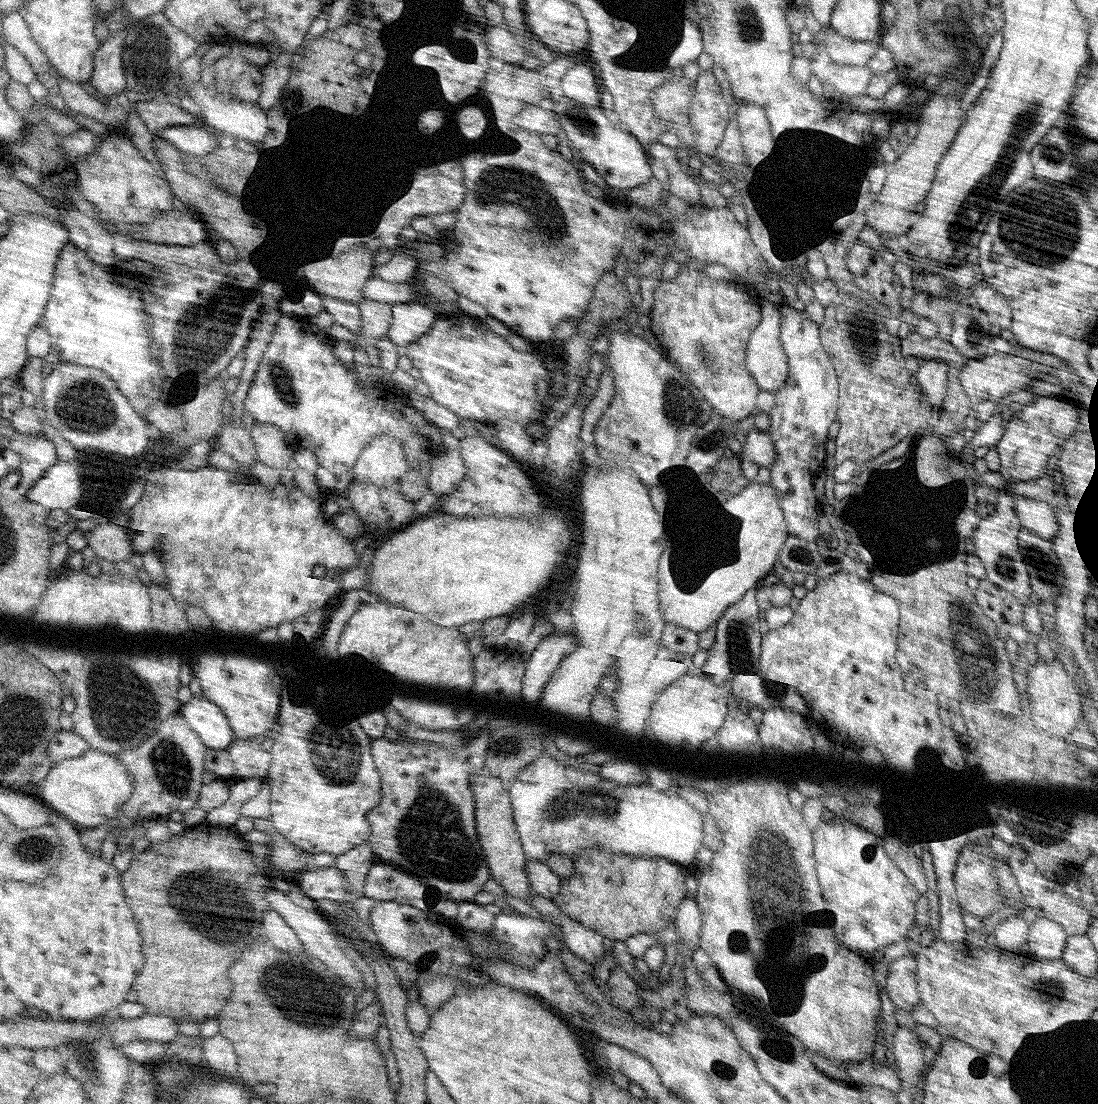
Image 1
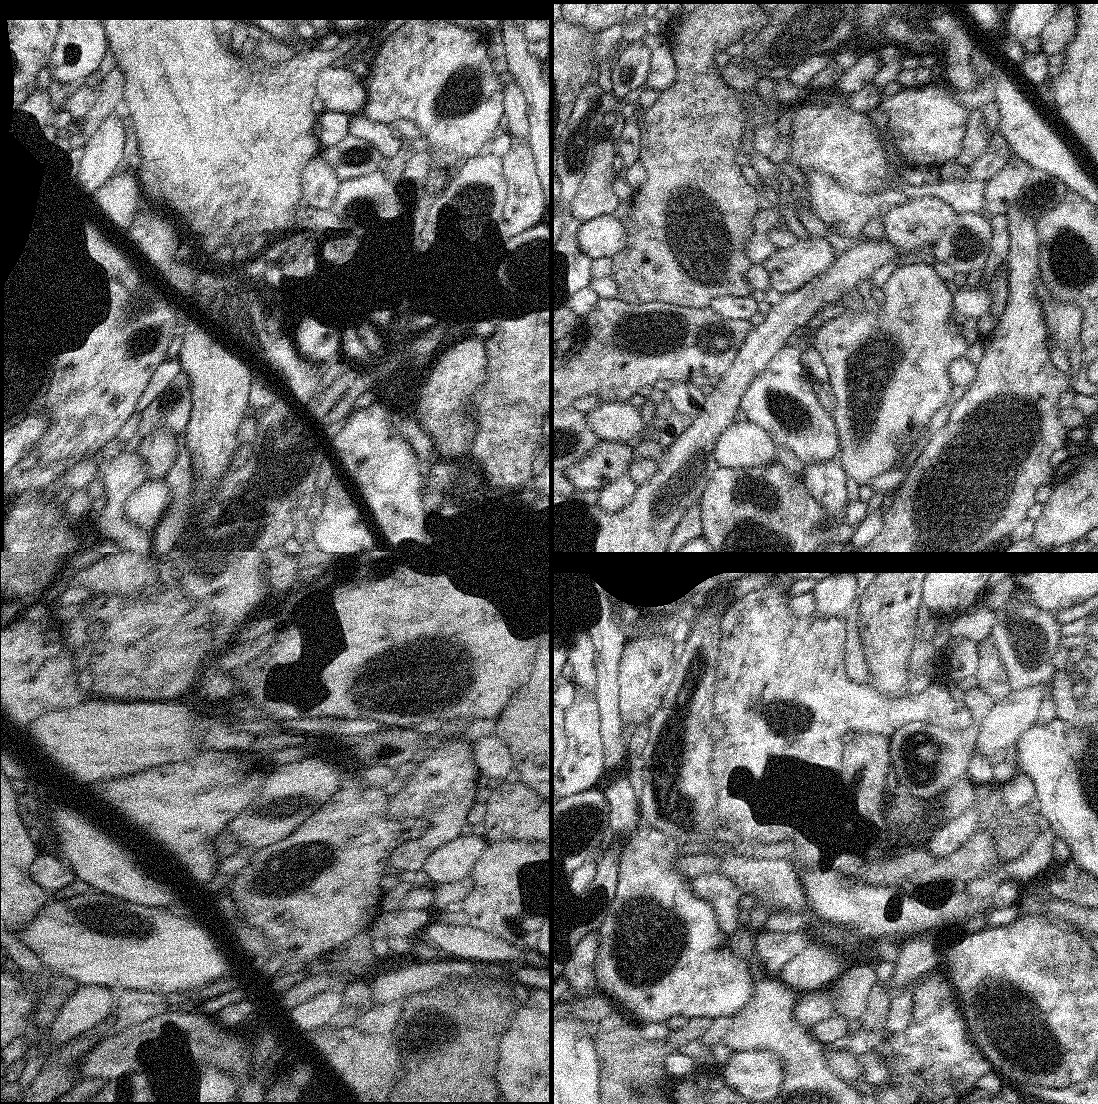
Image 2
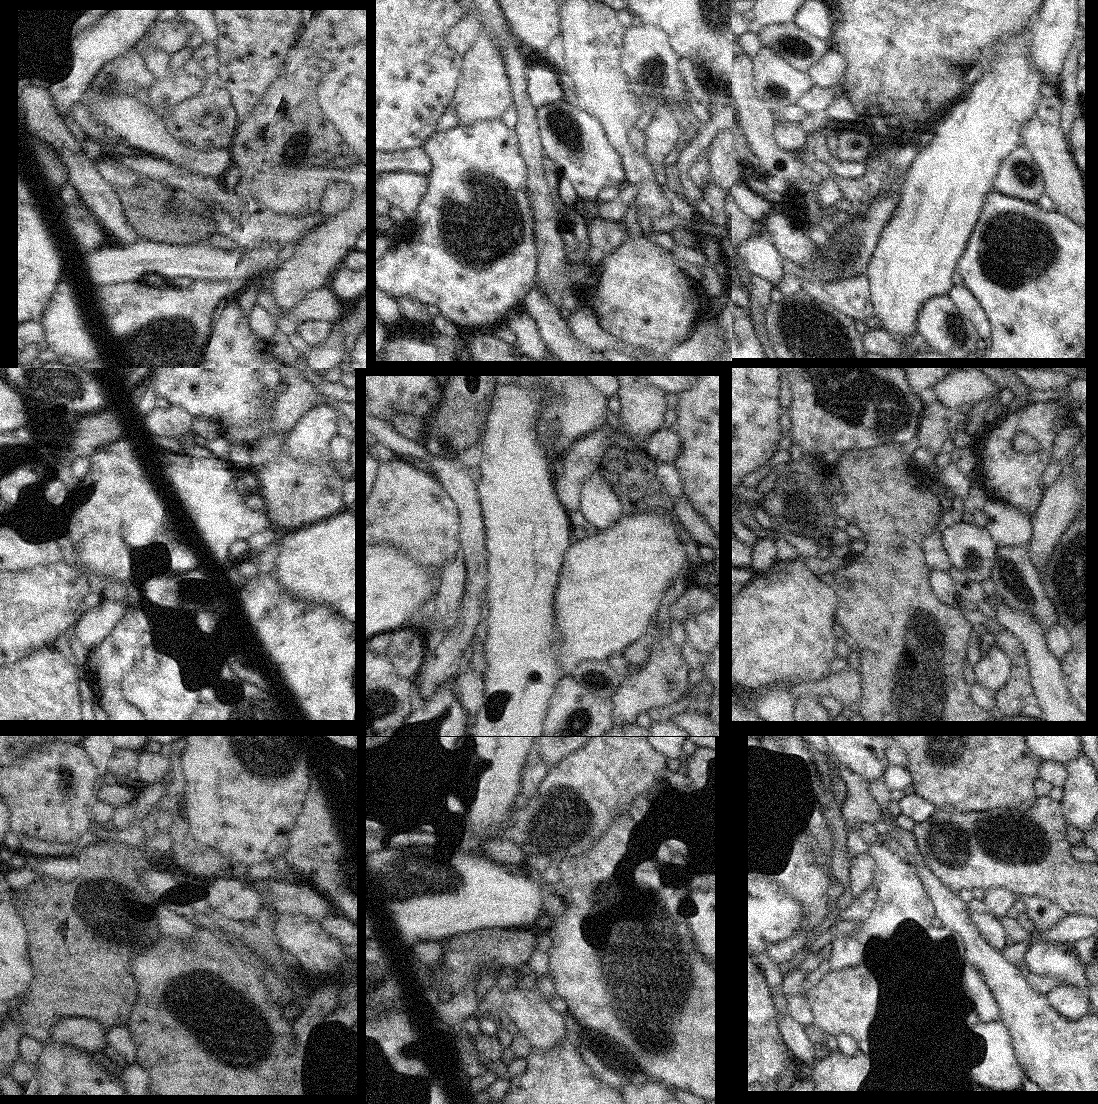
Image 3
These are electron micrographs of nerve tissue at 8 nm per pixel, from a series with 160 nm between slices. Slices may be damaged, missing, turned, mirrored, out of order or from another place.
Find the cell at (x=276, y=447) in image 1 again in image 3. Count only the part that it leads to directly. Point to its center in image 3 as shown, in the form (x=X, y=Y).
(x=175, y=422)

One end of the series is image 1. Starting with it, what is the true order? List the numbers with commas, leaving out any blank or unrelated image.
1, 3, 2

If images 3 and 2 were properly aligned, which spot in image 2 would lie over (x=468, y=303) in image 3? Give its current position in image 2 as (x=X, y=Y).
(x=643, y=1005)

